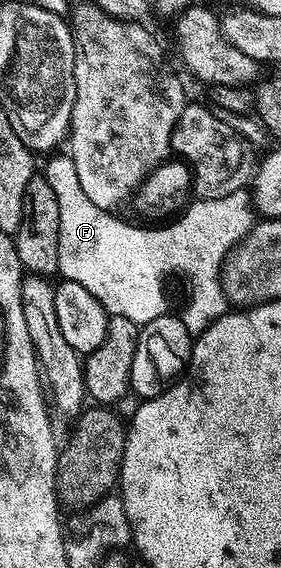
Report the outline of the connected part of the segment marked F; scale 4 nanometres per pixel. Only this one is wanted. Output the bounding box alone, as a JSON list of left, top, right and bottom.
[50,175,256,322]

